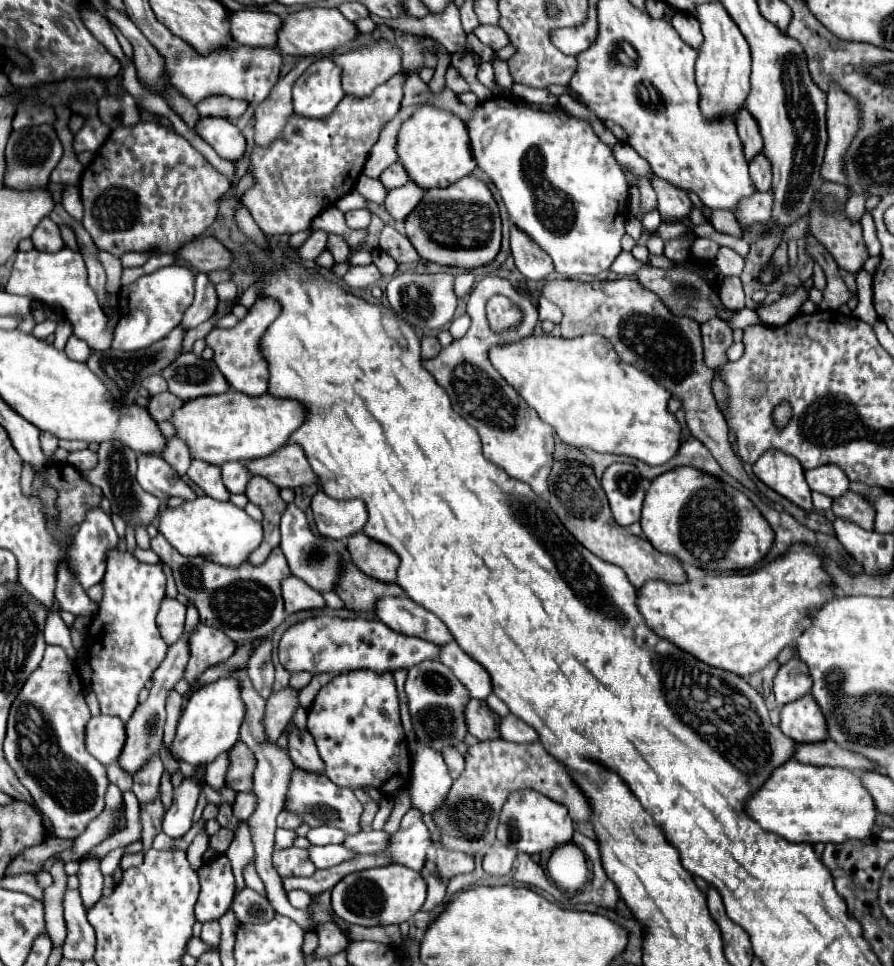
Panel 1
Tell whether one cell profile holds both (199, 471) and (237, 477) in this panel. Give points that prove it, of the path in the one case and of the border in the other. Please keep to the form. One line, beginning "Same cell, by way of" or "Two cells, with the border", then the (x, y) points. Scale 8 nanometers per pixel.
Two cells, with the border (220, 467), (221, 480), (223, 481), (225, 488), (227, 488), (227, 490), (230, 492), (230, 495)

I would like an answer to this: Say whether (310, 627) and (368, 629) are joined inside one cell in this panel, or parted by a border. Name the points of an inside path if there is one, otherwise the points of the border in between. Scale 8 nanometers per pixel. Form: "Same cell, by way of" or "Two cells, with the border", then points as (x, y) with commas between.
Same cell, by way of (307, 638), (316, 642), (321, 635)

